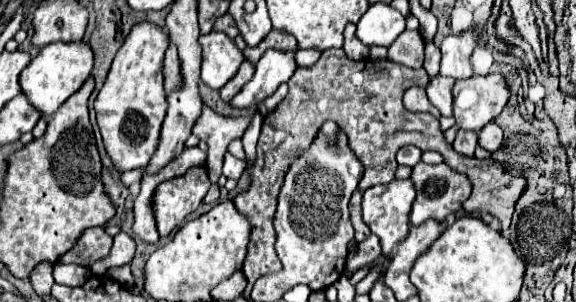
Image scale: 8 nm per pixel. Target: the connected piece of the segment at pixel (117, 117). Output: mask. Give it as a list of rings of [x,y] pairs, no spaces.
[[[153,23],[135,25],[117,51],[107,81],[95,99],[97,125],[101,129],[103,145],[121,173],[147,165],[147,161],[151,161],[151,153],[155,153],[155,145],[159,143],[161,123],[167,111],[161,73],[167,45],[169,35],[161,27]]]

